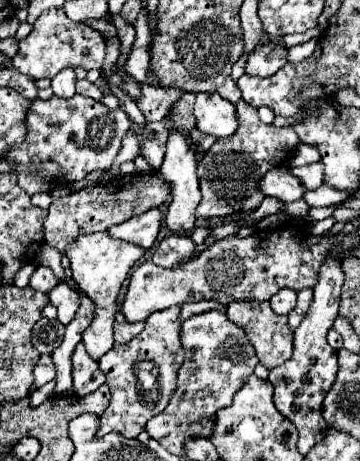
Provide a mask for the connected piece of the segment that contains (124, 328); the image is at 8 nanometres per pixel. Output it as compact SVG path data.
M118 313L116 315L116 329L114 329L114 341L120 345L120 343L126 343L130 341L132 337L136 337L140 331L142 331L144 323L126 323L124 315Z

